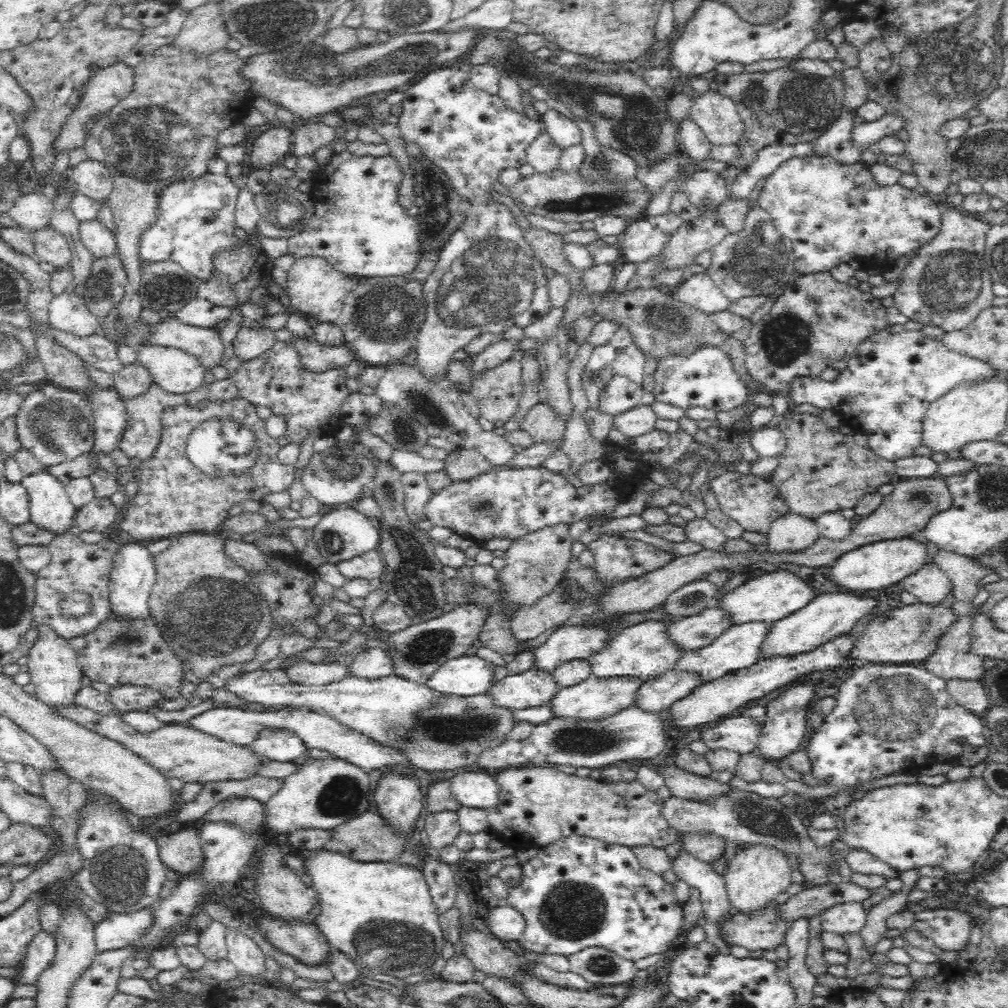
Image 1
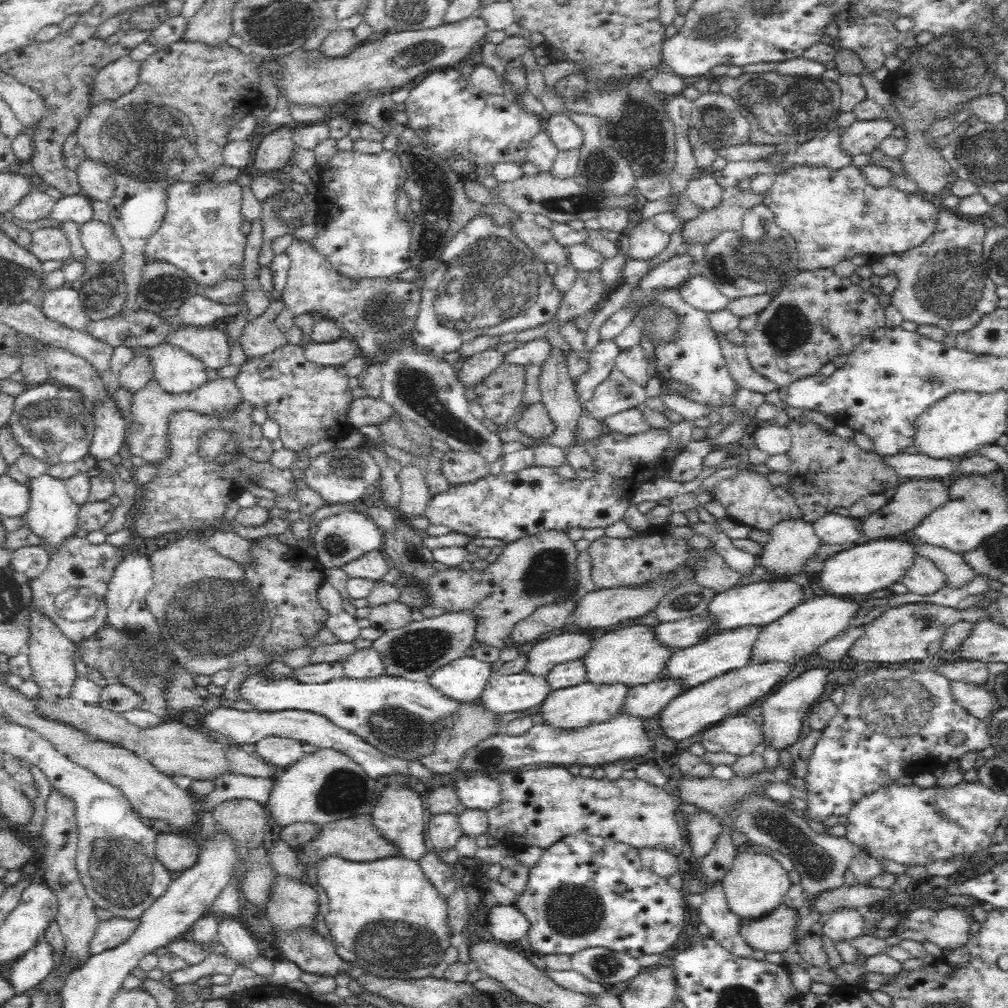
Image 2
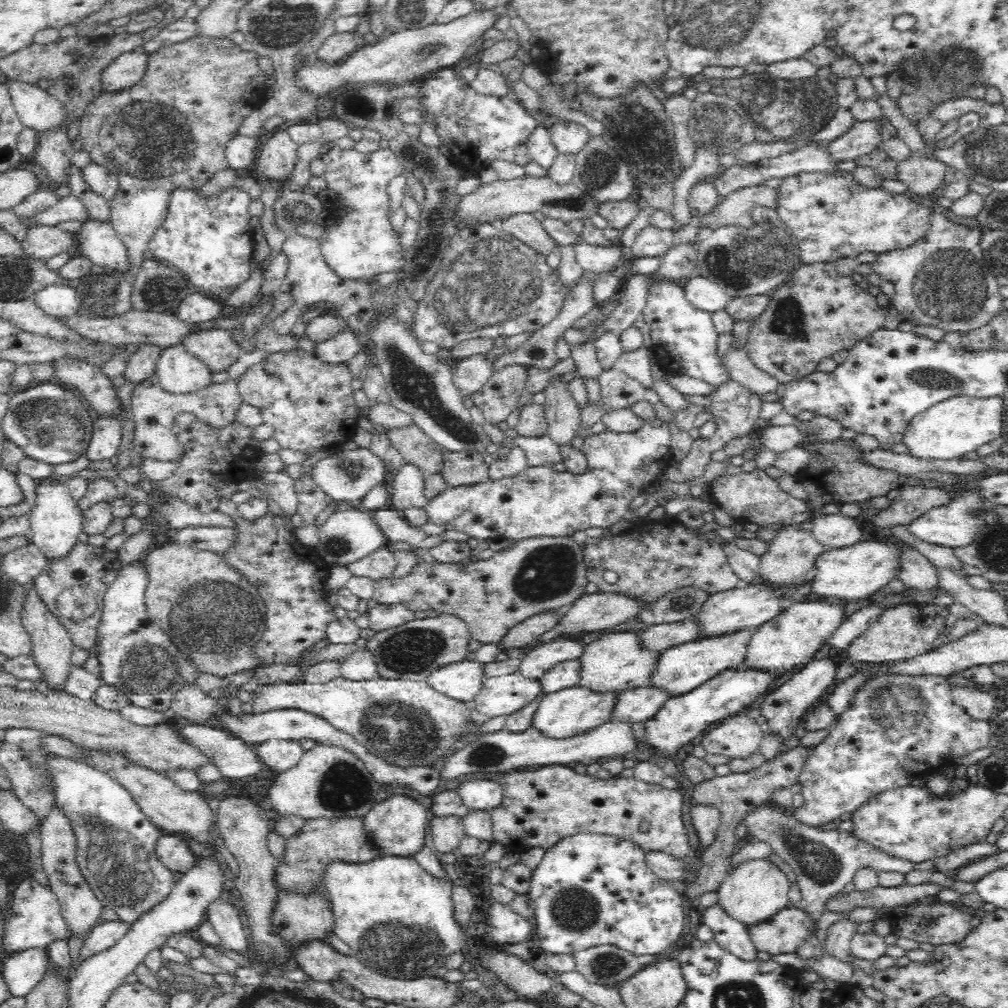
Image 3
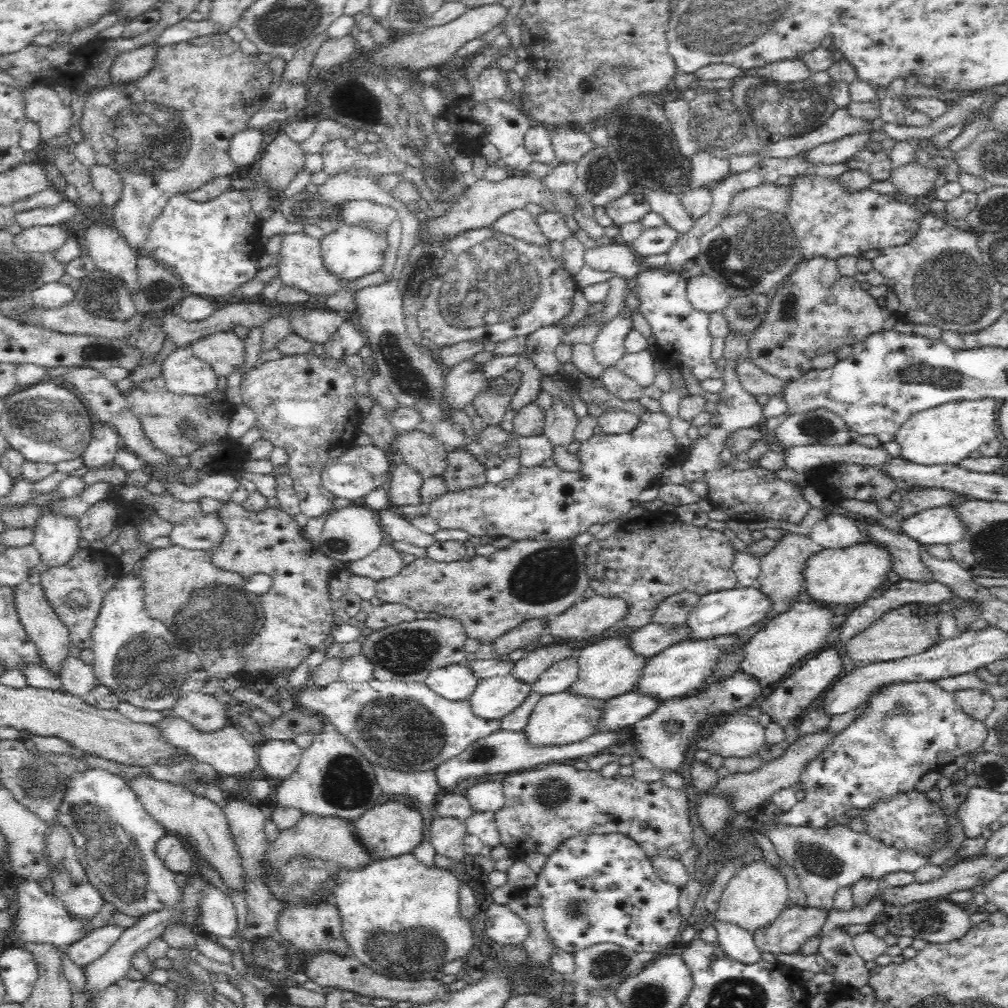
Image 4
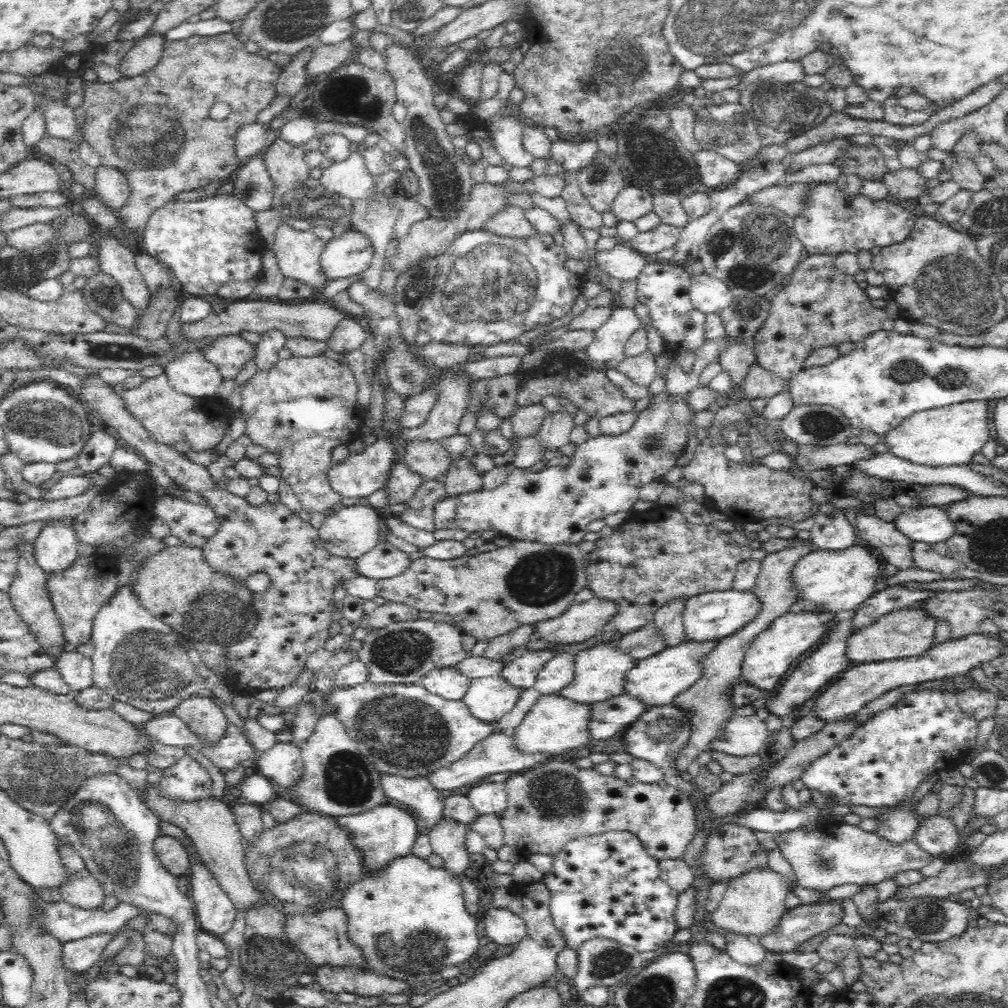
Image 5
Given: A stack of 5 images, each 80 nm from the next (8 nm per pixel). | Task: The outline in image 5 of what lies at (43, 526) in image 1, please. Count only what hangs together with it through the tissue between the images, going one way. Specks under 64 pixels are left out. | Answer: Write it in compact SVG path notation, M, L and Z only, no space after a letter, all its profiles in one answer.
M48 522L33 543L35 559L52 576L65 571L78 554L78 539L70 522Z

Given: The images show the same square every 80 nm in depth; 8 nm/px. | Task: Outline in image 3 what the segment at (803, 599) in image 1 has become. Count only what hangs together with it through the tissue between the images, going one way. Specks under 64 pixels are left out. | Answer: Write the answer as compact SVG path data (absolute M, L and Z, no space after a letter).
M740 584L736 588L709 595L694 617L702 629L700 633L706 637L730 634L748 627L757 629L783 611L784 608L780 605L782 600L787 600L787 596L781 589L772 590L762 584Z

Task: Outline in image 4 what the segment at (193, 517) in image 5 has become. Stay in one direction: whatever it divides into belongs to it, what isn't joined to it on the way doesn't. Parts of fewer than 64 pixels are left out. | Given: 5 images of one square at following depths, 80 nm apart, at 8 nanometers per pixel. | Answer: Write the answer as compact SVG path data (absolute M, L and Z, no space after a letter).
M215 513L206 514L206 516L200 514L190 519L173 526L169 537L174 545L208 551L218 545L226 535L226 526L218 521Z

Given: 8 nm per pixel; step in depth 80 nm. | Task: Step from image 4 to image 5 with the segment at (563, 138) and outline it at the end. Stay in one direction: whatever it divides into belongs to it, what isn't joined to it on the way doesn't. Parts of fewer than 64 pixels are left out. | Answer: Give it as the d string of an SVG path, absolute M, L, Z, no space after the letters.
M566 139L551 143L550 159L556 161L564 170L577 173L590 166L598 154L595 141L585 140L581 143L568 143Z

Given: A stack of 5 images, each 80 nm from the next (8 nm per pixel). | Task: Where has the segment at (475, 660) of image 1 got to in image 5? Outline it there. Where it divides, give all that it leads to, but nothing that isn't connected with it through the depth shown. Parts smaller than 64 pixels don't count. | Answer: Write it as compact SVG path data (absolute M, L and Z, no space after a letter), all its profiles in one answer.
M456 667L433 669L420 680L420 683L428 692L453 701L462 700L470 688L470 679Z

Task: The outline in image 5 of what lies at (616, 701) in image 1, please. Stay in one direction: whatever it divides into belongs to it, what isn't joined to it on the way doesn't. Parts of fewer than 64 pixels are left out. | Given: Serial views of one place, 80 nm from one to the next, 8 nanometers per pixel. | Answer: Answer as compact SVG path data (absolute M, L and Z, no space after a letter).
M558 694L541 696L516 726L512 745L520 755L562 756L562 752L578 750L589 743L590 721L589 704L572 703Z

